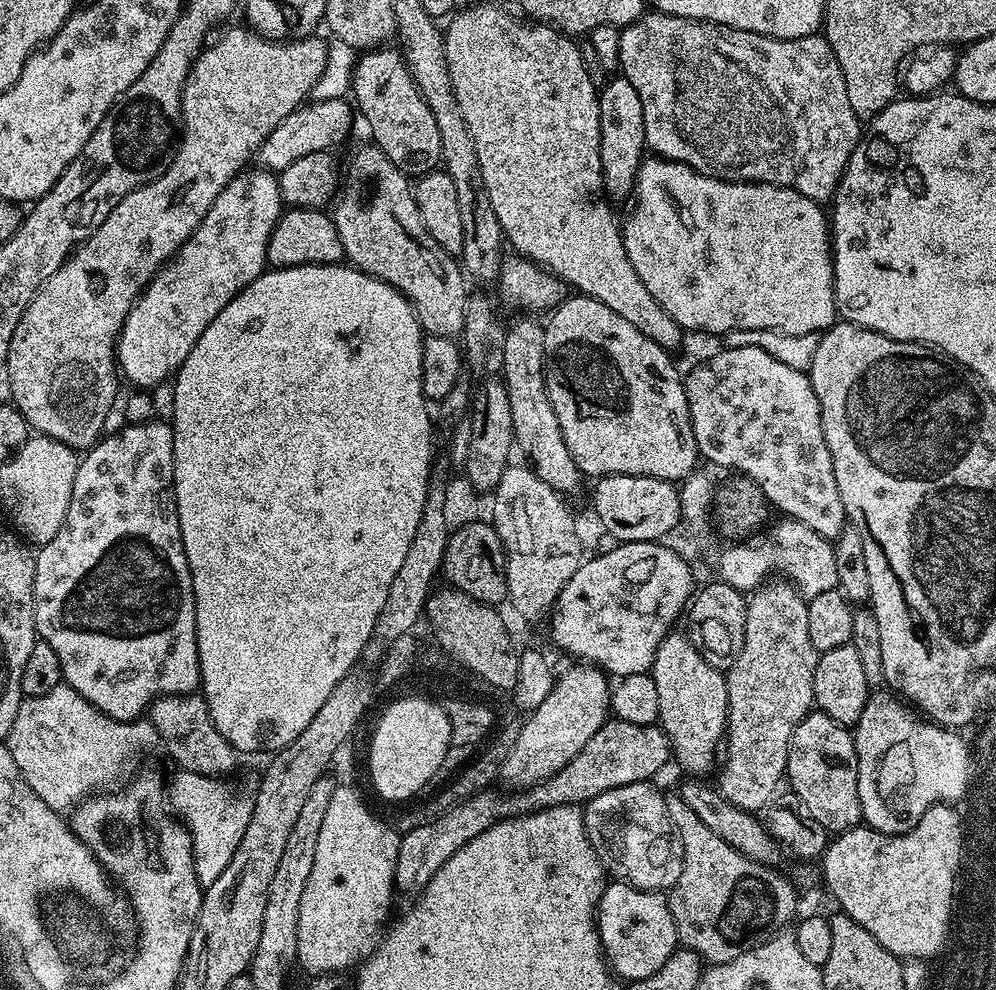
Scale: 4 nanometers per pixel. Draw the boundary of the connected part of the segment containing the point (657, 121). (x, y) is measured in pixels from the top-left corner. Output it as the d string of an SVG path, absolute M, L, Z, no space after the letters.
M649 11L639 20L620 31L619 71L638 90L642 98L642 118L646 118L646 145L657 157L677 160L696 172L729 182L777 184L780 188L793 188L798 194L817 202L828 202L836 195L842 174L852 157L852 151L862 135L862 122L850 110L850 98L846 95L846 82L838 66L838 58L824 41L823 35L813 34L797 40L779 40L773 36L754 34L750 30L738 30L709 20L686 20L683 16L667 16L664 12Z

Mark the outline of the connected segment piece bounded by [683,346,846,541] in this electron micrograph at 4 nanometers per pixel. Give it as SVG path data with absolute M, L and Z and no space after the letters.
M738 346L737 348L721 347L720 352L713 354L709 360L704 360L701 364L696 364L692 368L692 373L683 377L684 389L686 390L686 402L690 406L690 422L694 426L694 442L696 451L701 457L704 456L712 464L717 464L720 468L733 468L733 473L741 477L747 477L760 488L760 492L765 501L773 509L775 507L780 514L785 517L800 520L810 530L822 534L822 538L835 541L837 536L846 528L846 517L842 498L838 494L838 482L834 482L834 462L830 458L830 446L826 446L826 434L822 434L822 414L820 413L820 403L812 389L812 383L807 372L799 372L790 366L778 362L778 358L770 358L766 350L758 350L758 346Z

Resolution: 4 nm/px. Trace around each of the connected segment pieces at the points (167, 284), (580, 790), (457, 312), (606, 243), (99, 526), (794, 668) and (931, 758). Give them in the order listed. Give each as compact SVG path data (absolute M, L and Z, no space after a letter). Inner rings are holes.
M260 166L237 174L224 187L222 194L214 198L214 206L210 206L206 218L202 218L190 239L152 277L122 326L120 338L116 341L116 363L123 379L125 376L133 389L151 390L165 383L180 369L182 362L186 362L186 354L194 350L198 338L202 338L202 330L206 330L206 326L222 314L225 306L265 271L268 243L274 226L280 221L281 211L279 179Z
M609 718L600 727L598 734L594 734L594 738L590 738L590 742L586 742L586 746L582 746L582 750L578 750L578 754L574 754L574 758L566 762L562 770L558 770L558 774L546 778L541 784L508 794L512 796L499 796L493 790L483 790L475 796L461 799L448 812L425 820L403 833L396 859L395 887L399 891L401 888L404 892L419 893L454 853L462 850L470 838L478 838L478 834L482 834L482 830L491 824L563 804L583 806L606 790L651 781L651 776L658 775L667 766L668 760L670 764L672 759L668 735L659 723L637 726L635 722Z
M371 142L365 144L365 148L358 149L357 152L349 158L348 169L346 169L345 172L343 169L342 183L339 185L334 197L334 203L330 208L330 219L336 227L336 236L342 238L342 246L344 247L347 263L351 265L351 267L358 268L360 271L370 274L374 278L378 278L382 282L386 282L390 286L397 288L397 290L412 303L412 309L416 312L416 317L418 318L421 329L423 329L427 335L459 337L463 330L463 312L466 310L467 298L470 293L468 288L464 289L466 277L461 265L458 263L457 257L450 255L446 250L442 250L442 246L438 246L438 242L434 242L434 237L430 234L430 230L426 230L426 226L422 226L422 214L418 214L414 188L410 183L409 177L405 176L402 170L398 170L398 166L394 166L394 162L390 162L390 158L386 158L386 154L382 154L382 150L376 147L375 144Z
M496 4L463 8L443 29L444 53L458 110L474 138L490 206L498 214L505 241L512 243L511 251L543 266L579 295L610 306L614 314L638 326L658 346L666 350L678 347L686 337L685 329L654 302L650 290L642 286L642 278L630 266L621 221L612 213L613 205L604 191L598 122L600 97L587 73L585 53L580 53L576 45L579 43L557 29L529 22Z
M163 419L149 420L147 424L128 424L121 432L105 435L83 453L78 470L74 474L74 490L70 494L70 506L58 534L35 553L34 618L36 635L45 640L58 654L62 666L63 683L69 684L86 702L102 710L110 718L121 722L139 720L151 708L153 701L165 696L195 693L200 688L200 663L196 641L196 603L192 589L190 566L186 562L186 550L182 542L182 530L176 509L176 490L172 479L174 442L172 425Z
M783 578L769 579L755 589L747 601L746 638L742 642L742 654L738 654L734 666L726 672L728 727L722 741L723 756L718 764L718 791L735 807L756 814L776 796L776 787L782 784L788 770L788 747L794 730L798 722L813 711L814 666L818 653L814 642L810 642L808 601L793 584Z
M888 690L873 691L854 726L858 758L858 802L862 806L863 823L873 832L894 836L894 830L898 828L896 816L922 818L922 814L926 814L926 810L934 805L956 802L952 800L958 799L960 795L963 797L969 791L969 787L964 785L964 777L965 757L970 753L970 748L964 745L960 736L963 735L959 731L942 728L917 714L899 695Z

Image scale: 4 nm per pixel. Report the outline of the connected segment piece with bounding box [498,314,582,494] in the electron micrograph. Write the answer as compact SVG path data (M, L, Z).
M520 314L508 324L504 332L504 345L498 348L500 364L504 367L502 379L510 398L510 414L515 443L529 456L532 471L555 492L569 494L580 488L582 473L574 462L562 438L562 426L550 406L548 391L544 385L544 324L535 315Z

